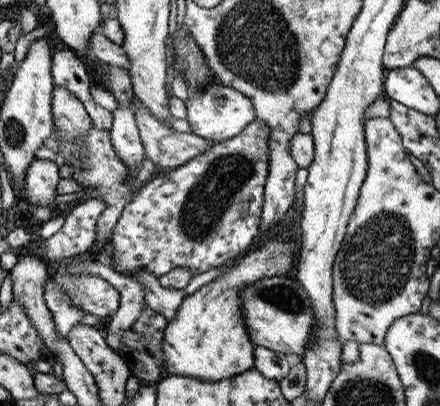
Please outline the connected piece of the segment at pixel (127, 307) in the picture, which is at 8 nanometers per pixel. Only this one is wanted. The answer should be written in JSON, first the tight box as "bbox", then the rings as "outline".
{"bbox":[78,262,146,357],"outline":[[[97,262],[92,263],[92,265],[82,265],[82,268],[78,271],[86,271],[88,275],[100,277],[100,279],[108,282],[108,285],[112,285],[112,288],[120,295],[121,303],[118,305],[117,311],[110,315],[111,321],[104,343],[122,357],[119,350],[120,335],[126,329],[130,329],[130,325],[136,321],[135,319],[142,311],[142,307],[146,307],[146,304],[144,304],[144,290],[142,290],[144,283],[136,282],[128,276],[121,276]]]}

